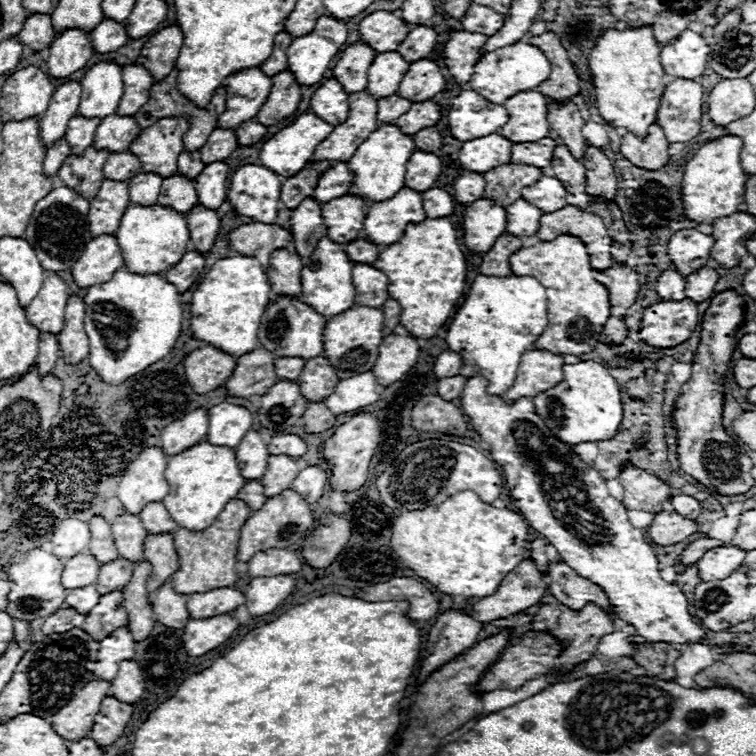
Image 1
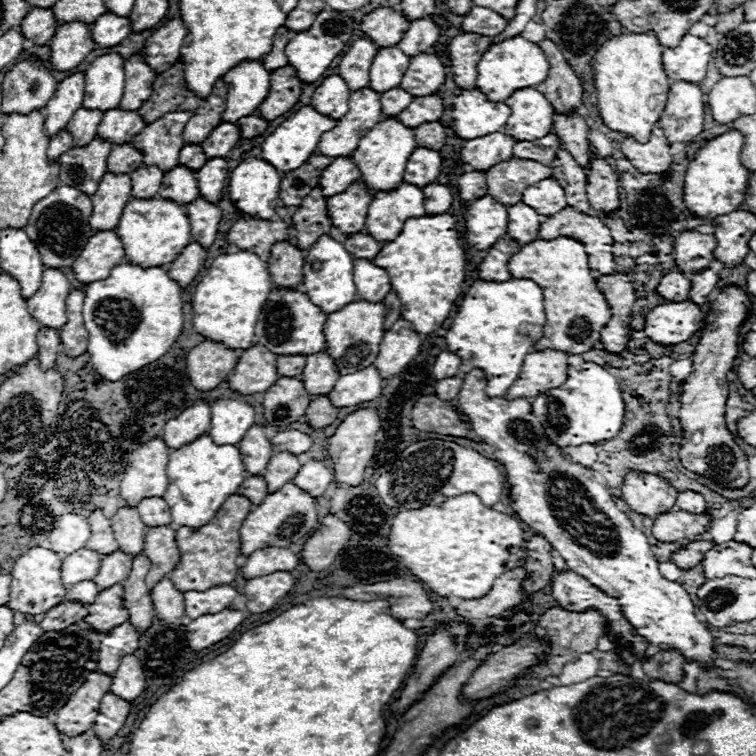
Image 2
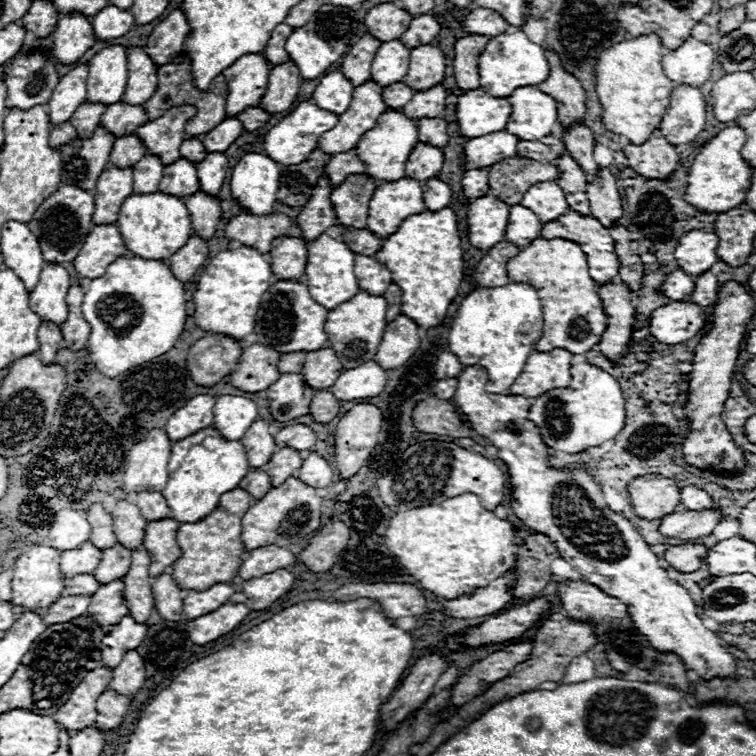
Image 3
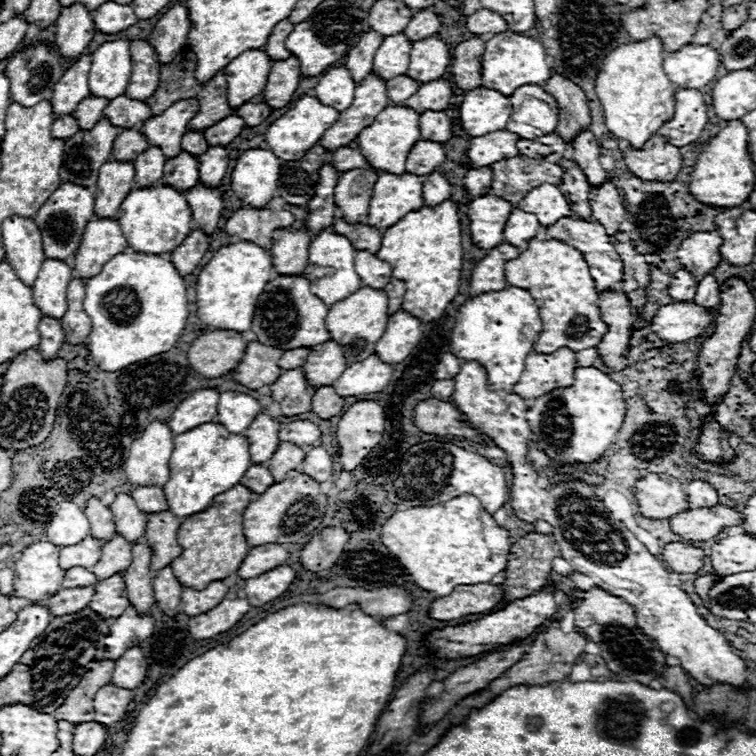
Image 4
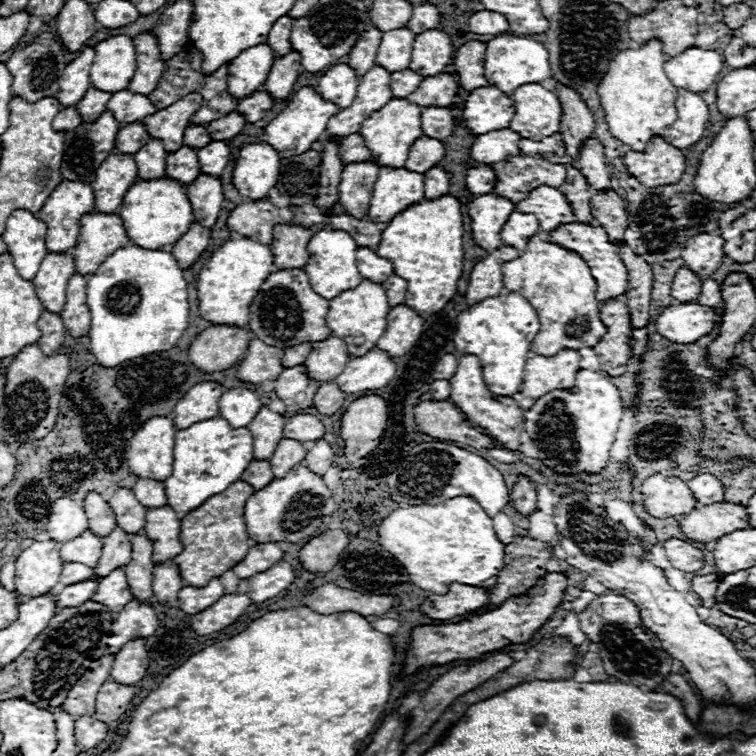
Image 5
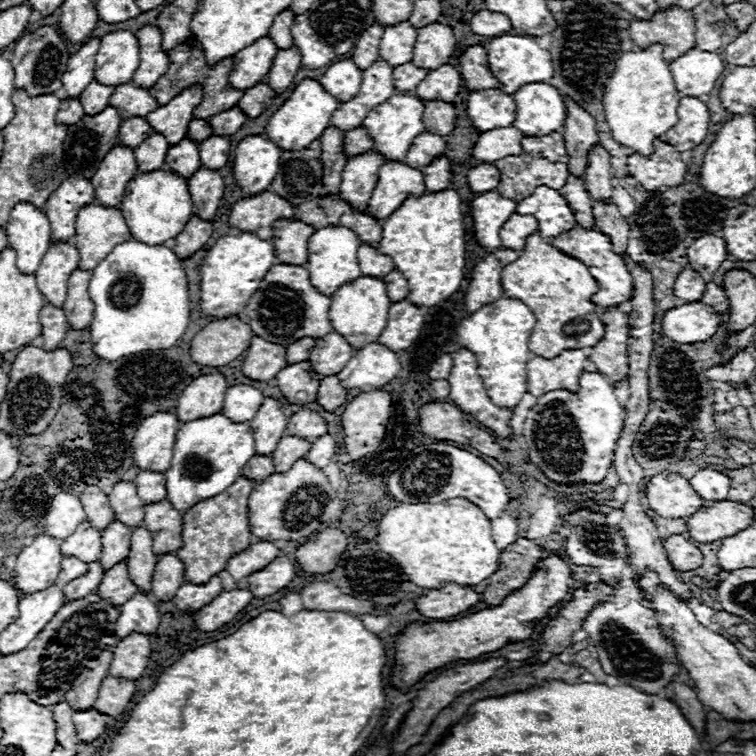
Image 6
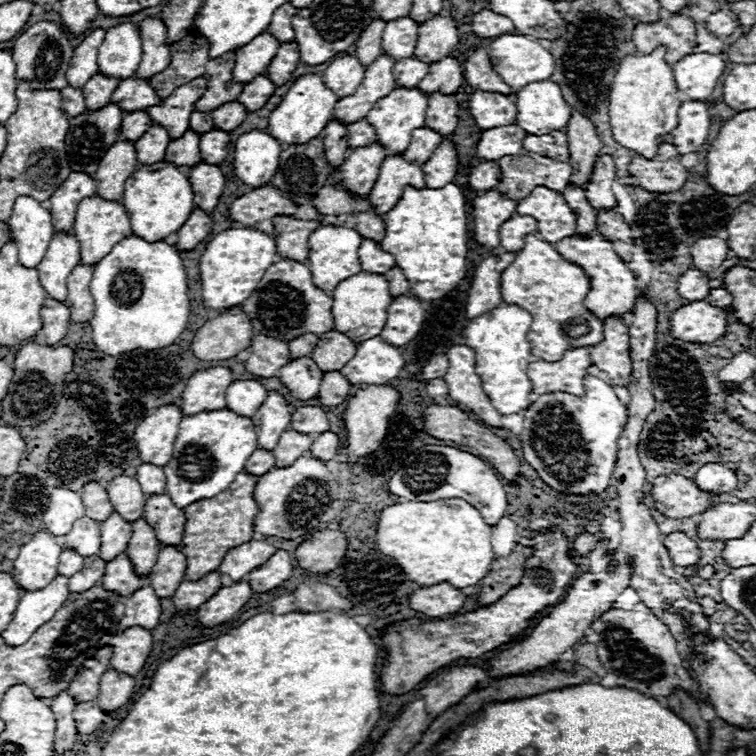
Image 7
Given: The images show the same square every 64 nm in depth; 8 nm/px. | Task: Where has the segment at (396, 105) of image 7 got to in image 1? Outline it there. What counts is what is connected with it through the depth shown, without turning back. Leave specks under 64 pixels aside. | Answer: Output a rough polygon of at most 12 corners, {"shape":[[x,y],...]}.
{"shape":[[378,126],[354,152],[350,194],[384,202],[404,186],[410,136]]}

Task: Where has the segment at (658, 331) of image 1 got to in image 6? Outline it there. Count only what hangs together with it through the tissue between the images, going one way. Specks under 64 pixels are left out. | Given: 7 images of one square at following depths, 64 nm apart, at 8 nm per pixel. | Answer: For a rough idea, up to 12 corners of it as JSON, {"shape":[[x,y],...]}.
{"shape":[[700,302],[672,308],[662,334],[678,344],[712,338],[722,316]]}

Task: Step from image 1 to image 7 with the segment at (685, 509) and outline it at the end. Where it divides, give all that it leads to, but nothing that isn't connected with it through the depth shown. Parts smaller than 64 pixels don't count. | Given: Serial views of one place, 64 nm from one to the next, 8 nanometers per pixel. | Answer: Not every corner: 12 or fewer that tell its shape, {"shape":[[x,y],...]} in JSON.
{"shape":[[706,464],[696,472],[700,490],[722,496],[738,480],[726,464]]}

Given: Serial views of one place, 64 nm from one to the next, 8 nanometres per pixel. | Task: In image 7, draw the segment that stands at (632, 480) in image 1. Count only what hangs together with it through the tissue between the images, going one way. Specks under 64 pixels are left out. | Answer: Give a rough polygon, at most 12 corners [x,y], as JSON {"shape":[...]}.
{"shape":[[680,474],[658,476],[650,490],[666,518],[690,518],[712,506]]}

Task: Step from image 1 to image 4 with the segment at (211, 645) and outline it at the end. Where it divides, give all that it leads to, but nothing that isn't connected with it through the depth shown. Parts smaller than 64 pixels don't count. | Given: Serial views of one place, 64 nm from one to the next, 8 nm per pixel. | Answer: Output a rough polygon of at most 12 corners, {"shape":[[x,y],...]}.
{"shape":[[222,600],[190,618],[188,632],[206,640],[230,630],[250,610],[248,600]]}

